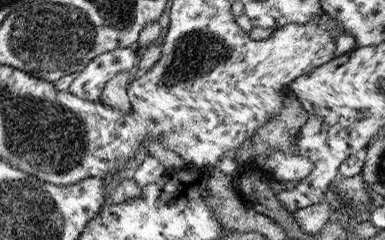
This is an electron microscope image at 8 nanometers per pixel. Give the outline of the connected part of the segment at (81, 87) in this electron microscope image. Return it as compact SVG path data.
M136 47L114 50L94 58L74 78L68 92L77 98L101 102L106 84L135 65Z

